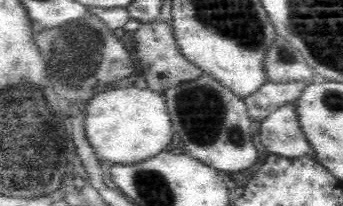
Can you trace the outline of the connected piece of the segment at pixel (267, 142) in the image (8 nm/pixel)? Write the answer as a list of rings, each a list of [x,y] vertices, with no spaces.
[[[292,103],[276,109],[261,122],[260,143],[268,153],[288,160],[308,157],[310,146],[296,122]]]

